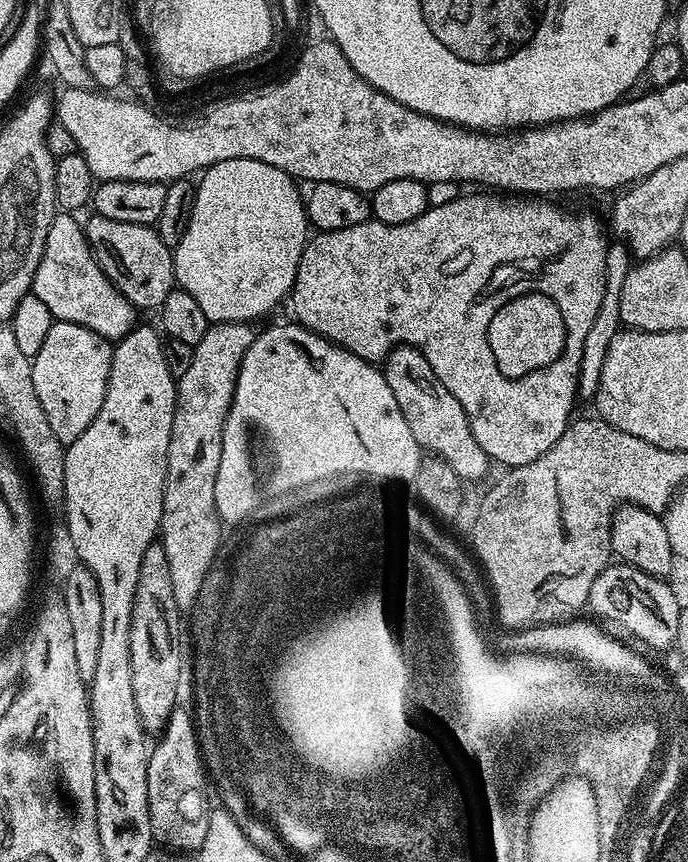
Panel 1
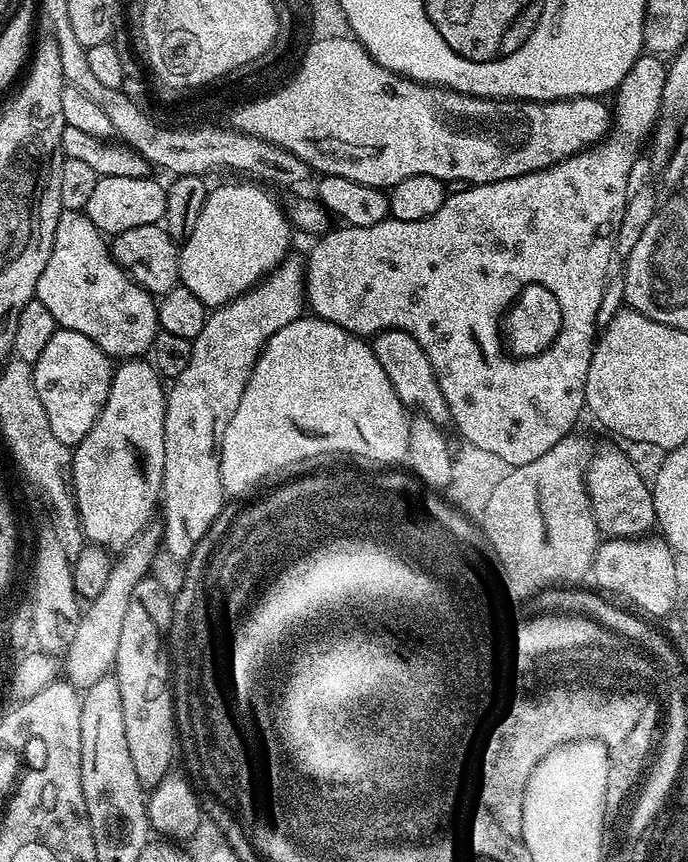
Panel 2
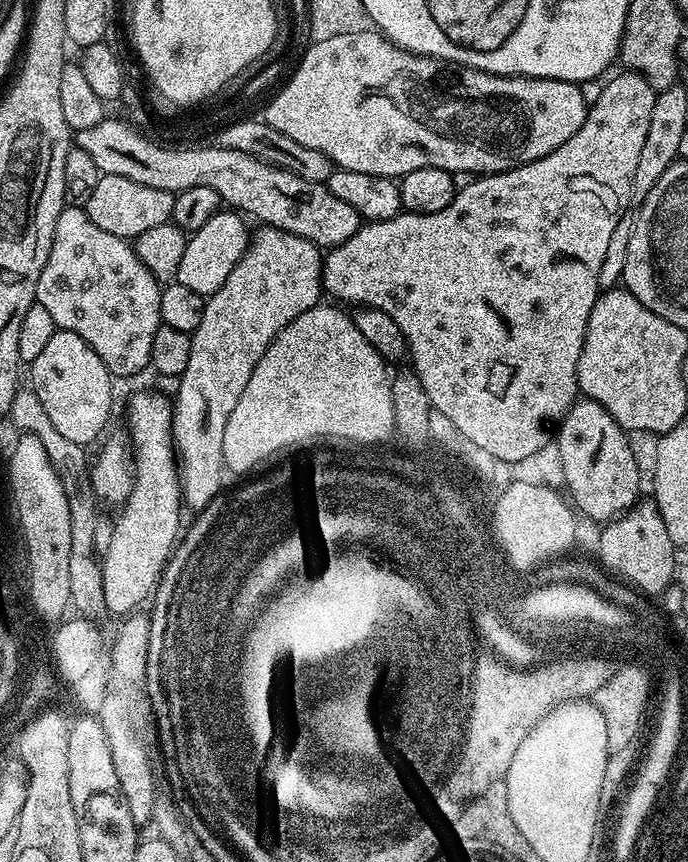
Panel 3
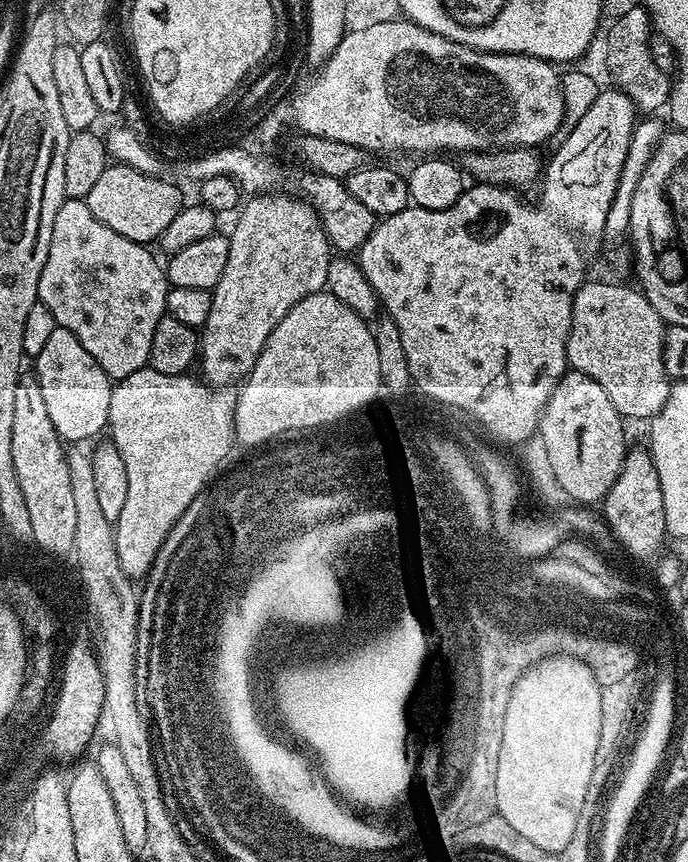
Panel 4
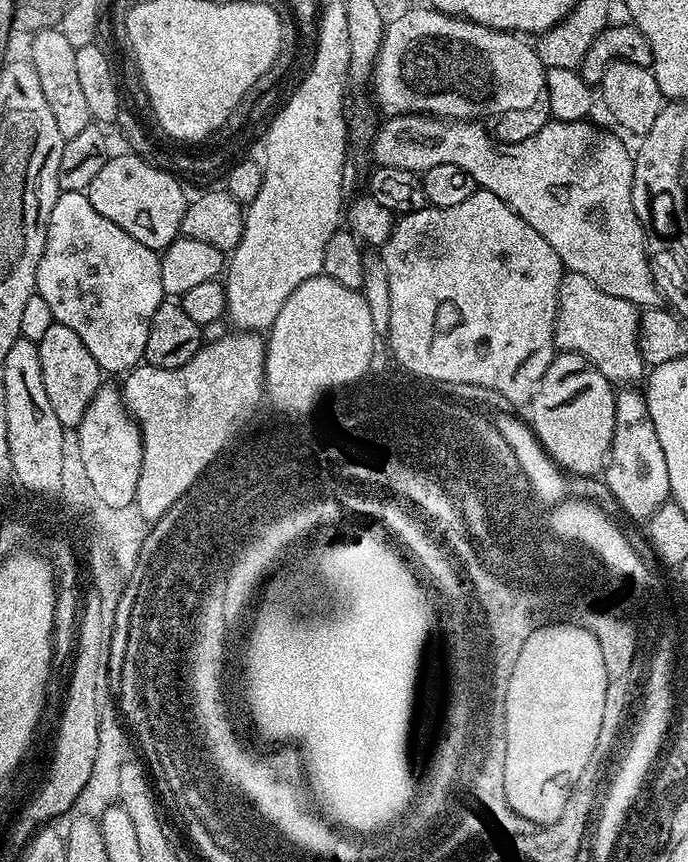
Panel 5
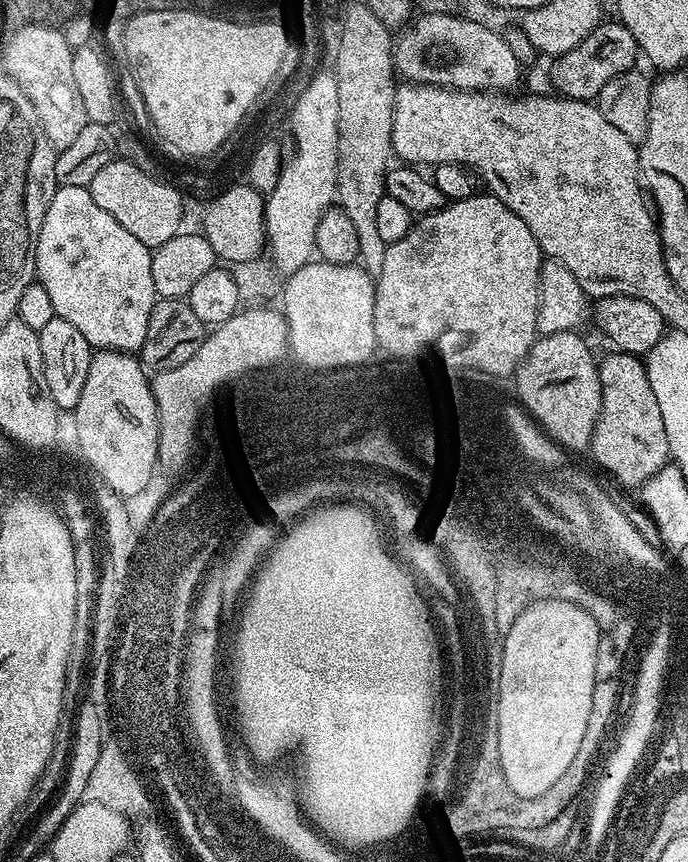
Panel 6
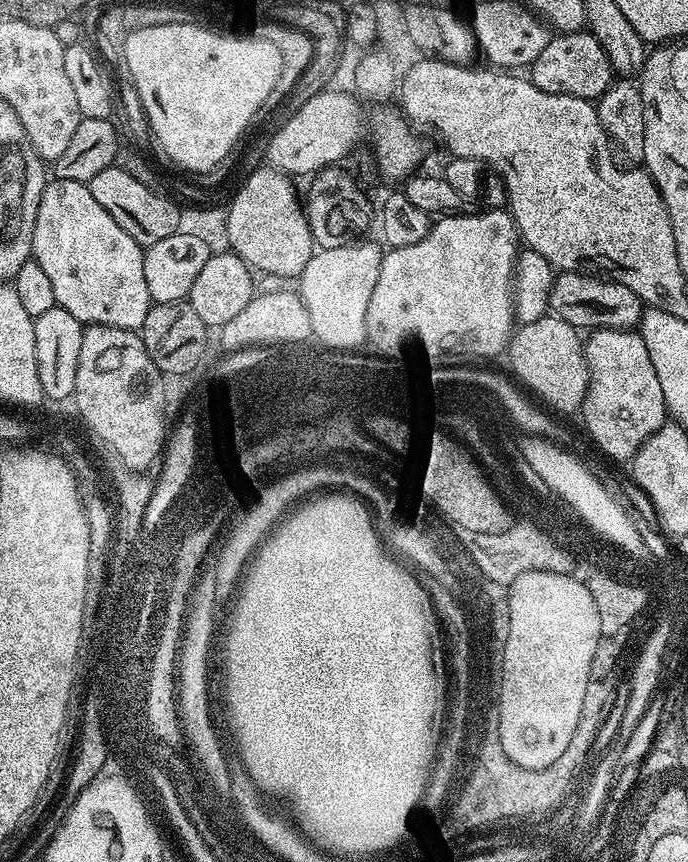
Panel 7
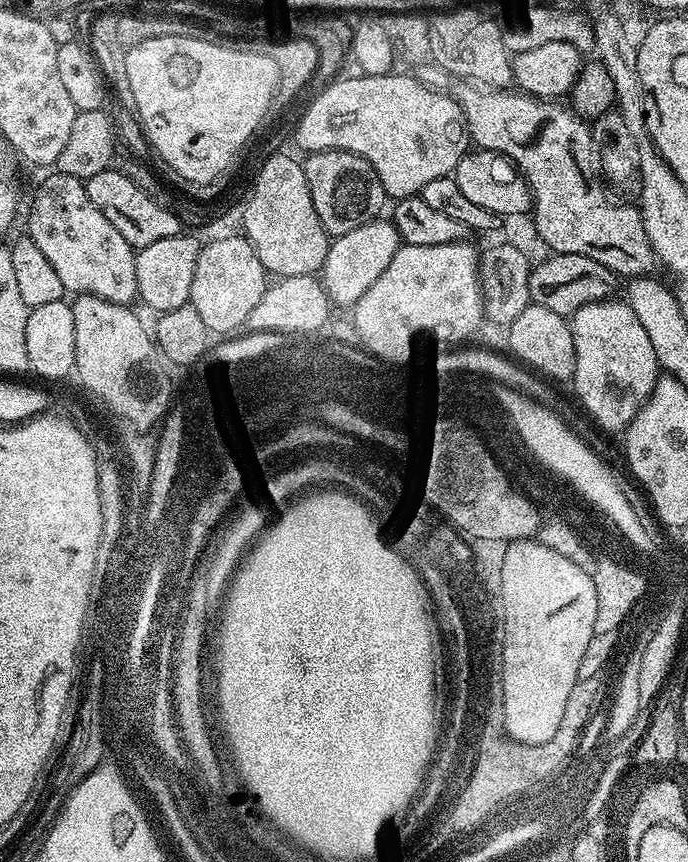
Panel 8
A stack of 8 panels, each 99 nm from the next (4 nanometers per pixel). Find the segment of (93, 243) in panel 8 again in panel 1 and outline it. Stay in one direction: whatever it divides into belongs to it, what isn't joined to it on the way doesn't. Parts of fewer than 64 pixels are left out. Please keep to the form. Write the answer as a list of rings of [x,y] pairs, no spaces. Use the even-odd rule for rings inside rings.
[[[57,214],[50,222],[50,230],[46,230],[46,246],[38,262],[38,270],[34,274],[31,295],[38,297],[47,306],[53,321],[65,320],[78,326],[86,326],[86,330],[94,330],[94,334],[109,342],[121,340],[123,336],[130,334],[132,328],[137,327],[137,309],[112,285],[110,278],[106,278],[90,250],[81,221],[76,219],[72,214]]]

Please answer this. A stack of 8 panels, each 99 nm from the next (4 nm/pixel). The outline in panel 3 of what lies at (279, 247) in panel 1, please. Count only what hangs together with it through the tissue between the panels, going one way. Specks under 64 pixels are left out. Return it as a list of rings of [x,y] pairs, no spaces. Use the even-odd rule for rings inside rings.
[[[235,210],[215,212],[204,225],[187,237],[184,253],[176,267],[175,283],[187,286],[202,297],[209,297],[230,278],[230,270],[238,266],[242,254],[248,249],[249,221]]]

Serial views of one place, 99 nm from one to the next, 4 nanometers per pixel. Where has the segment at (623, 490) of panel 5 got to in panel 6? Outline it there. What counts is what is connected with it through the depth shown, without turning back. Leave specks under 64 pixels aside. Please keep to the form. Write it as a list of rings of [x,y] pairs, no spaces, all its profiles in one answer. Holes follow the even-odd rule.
[[[617,350],[610,352],[598,364],[602,382],[602,410],[592,435],[590,453],[618,483],[636,490],[669,463],[666,430],[662,426],[658,400],[654,398],[654,390],[650,390],[645,361],[639,355]]]

